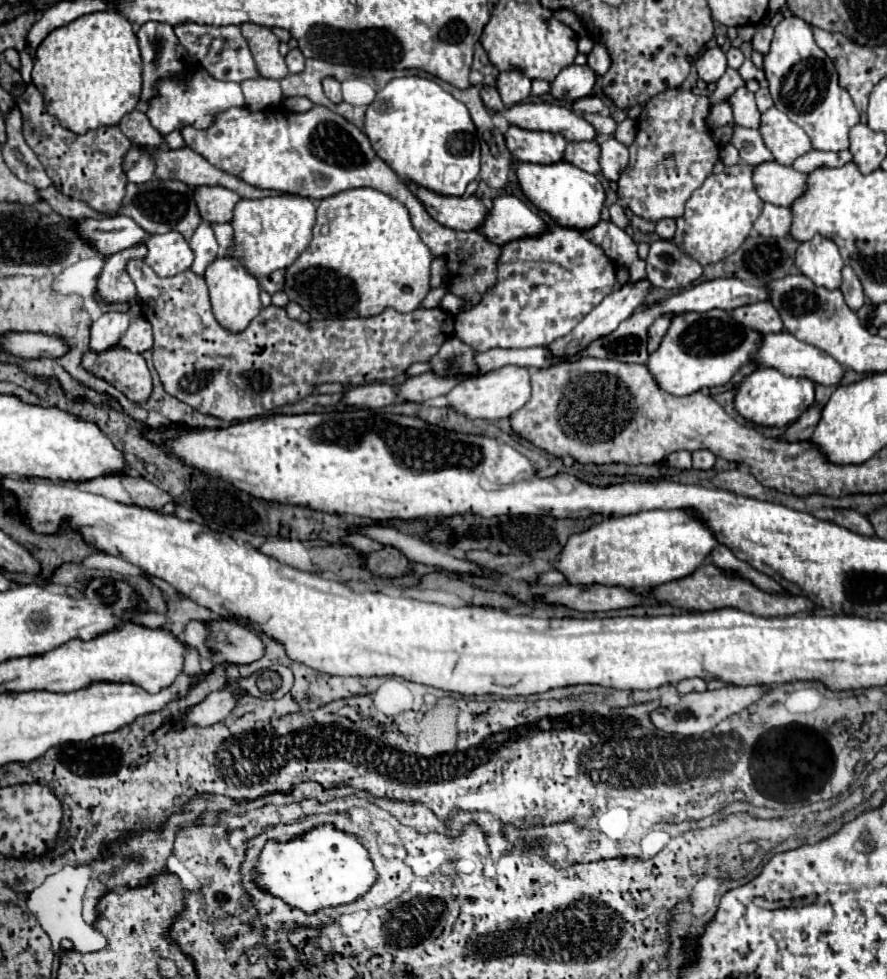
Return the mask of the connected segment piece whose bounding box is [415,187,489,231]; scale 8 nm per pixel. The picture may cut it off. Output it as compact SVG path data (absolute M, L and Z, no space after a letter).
M417 187L415 195L427 207L433 219L457 231L477 231L489 213L489 207L475 195L467 199L465 197L443 197L423 187Z

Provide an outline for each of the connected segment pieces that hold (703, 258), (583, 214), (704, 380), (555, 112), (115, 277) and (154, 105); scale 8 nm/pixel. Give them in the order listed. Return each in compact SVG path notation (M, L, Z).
M737 163L725 167L719 175L707 177L707 181L693 191L691 199L685 203L685 213L677 219L677 233L673 237L673 243L681 249L681 253L689 253L689 257L705 267L739 249L763 209L763 201L755 191L751 175L751 165Z
M559 161L557 165L537 165L537 163L519 163L517 179L525 193L525 197L541 211L545 211L555 223L563 227L575 229L591 229L599 223L599 215L605 201L605 191L601 181L577 169L567 161Z
M709 309L705 313L681 313L675 315L671 319L671 329L667 329L661 345L657 351L653 351L647 359L647 369L651 373L651 377L657 381L657 385L671 393L671 395L691 395L695 391L701 389L709 389L709 387L717 387L717 385L725 385L741 365L751 361L751 355L757 349L757 341L759 341L759 333L737 323L727 311L723 309Z
M519 103L501 111L509 123L531 129L561 133L567 141L595 141L597 131L581 115L555 103Z
M145 243L135 245L131 249L125 249L121 253L115 253L105 259L103 271L99 273L95 297L103 303L131 303L137 299L137 289L133 281L129 279L129 273L125 269L127 261L133 257L143 259L147 255Z
M195 69L193 75L187 81L159 81L157 85L159 97L149 103L147 117L151 125L159 133L169 133L169 131L179 131L185 125L193 125L195 129L205 129L213 123L215 115L231 109L231 107L243 107L243 93L239 83L229 83L229 81L217 81L205 69Z

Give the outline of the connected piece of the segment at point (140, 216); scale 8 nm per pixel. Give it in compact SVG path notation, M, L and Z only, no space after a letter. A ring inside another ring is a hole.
M151 179L149 183L143 183L143 185L129 183L119 215L127 215L135 219L151 235L179 231L185 239L189 239L197 229L197 225L201 223L201 217L193 199L193 189L179 181L159 181L159 179Z

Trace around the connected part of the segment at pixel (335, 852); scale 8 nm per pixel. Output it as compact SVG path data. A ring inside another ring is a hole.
M319 825L303 837L289 843L267 843L257 863L255 881L261 887L291 907L299 907L305 913L329 905L351 903L363 895L377 879L371 859L365 847L351 835L337 831L333 825Z

